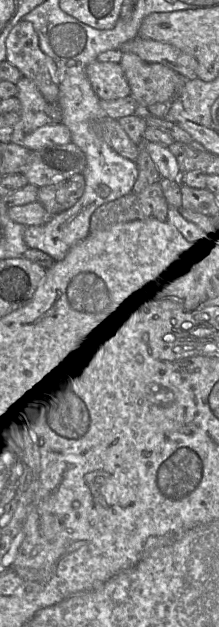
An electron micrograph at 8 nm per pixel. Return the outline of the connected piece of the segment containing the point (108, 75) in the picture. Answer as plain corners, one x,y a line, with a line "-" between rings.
93,61
86,67
87,78
101,101
130,96
131,89
119,63

